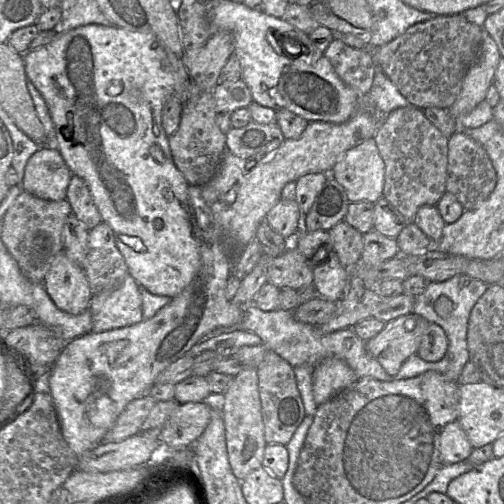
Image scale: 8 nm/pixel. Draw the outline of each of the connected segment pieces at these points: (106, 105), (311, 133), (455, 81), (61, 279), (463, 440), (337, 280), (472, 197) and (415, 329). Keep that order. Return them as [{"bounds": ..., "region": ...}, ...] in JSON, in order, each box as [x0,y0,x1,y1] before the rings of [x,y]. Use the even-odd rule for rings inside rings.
[{"bounds":[21,24,200,298],"region":[[[89,24],[80,26],[64,33],[57,33],[48,44],[35,50],[28,50],[23,54],[24,70],[29,81],[36,87],[44,98],[55,128],[54,145],[40,146],[26,163],[24,176],[21,181],[23,190],[30,194],[52,201],[66,199],[67,188],[72,175],[79,176],[88,185],[93,202],[96,205],[102,221],[106,222],[114,233],[115,244],[122,254],[128,273],[136,282],[153,295],[173,298],[180,294],[195,277],[200,265],[200,242],[193,234],[192,210],[189,203],[189,183],[176,168],[171,151],[169,139],[162,126],[162,109],[174,92],[174,71],[168,58],[167,50],[152,33],[130,31],[115,25]],[[170,190],[172,200],[166,200],[164,191]]]},{"bounds":[201,97,384,246],"region":[[[360,97],[357,111],[346,122],[309,122],[299,138],[285,139],[272,156],[254,166],[245,166],[241,159],[225,151],[216,174],[201,187],[202,198],[223,238],[234,238],[246,246],[256,238],[259,225],[281,199],[281,191],[287,183],[296,182],[309,173],[329,173],[347,150],[374,136],[384,117],[372,103]]]},{"bounds":[368,13,483,110],"region":[[[462,13],[438,15],[433,19],[411,26],[405,33],[383,46],[371,48],[368,45],[368,51],[375,65],[381,67],[382,72],[411,105],[422,110],[428,107],[448,109],[458,97],[467,71],[479,56],[482,32],[483,26],[471,23]]]},{"bounds":[43,252,92,315],"region":[[[64,252],[54,258],[43,284],[60,310],[78,315],[89,308],[92,292],[85,272]]]},{"bounds":[440,421,472,465],"region":[[[458,421],[448,423],[440,435],[440,459],[443,465],[464,461],[472,452],[472,446]]]},{"bounds":[312,250,349,302],"region":[[[332,250],[325,259],[320,260],[312,269],[313,287],[316,294],[326,300],[337,302],[343,295],[349,278],[345,268]]]},{"bounds":[446,129,497,210],"region":[[[461,129],[448,138],[446,191],[453,194],[465,210],[477,207],[494,190],[497,177],[485,149]]]},{"bounds":[366,312,427,375],"region":[[[411,312],[385,323],[383,329],[366,340],[368,354],[390,375],[395,375],[402,362],[416,354],[427,322]]]}]

